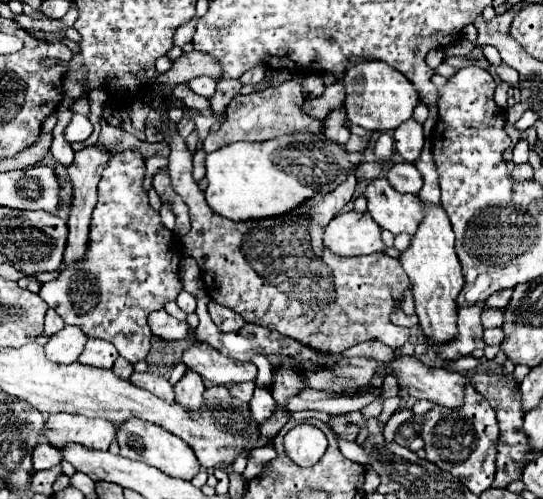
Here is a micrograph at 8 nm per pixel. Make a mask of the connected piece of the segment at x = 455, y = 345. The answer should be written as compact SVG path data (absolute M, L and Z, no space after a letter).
M471 305L461 307L457 317L457 337L437 345L437 355L443 361L457 361L463 355L469 355L473 349L485 347L483 343L483 329L479 321L479 313L483 311L483 305Z

